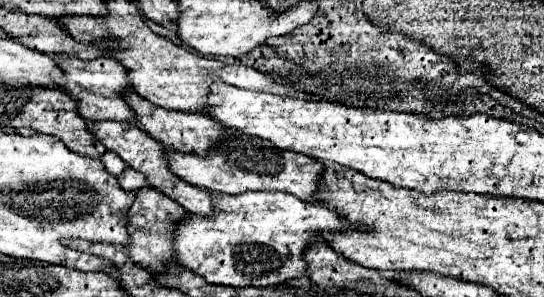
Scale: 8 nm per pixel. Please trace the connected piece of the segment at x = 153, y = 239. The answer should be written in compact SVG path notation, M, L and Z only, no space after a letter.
M142 188L134 194L136 194L136 198L134 198L132 206L128 208L128 220L126 220L126 230L132 240L126 246L130 260L148 270L164 270L164 266L168 266L172 262L172 250L174 250L172 226L176 226L176 222L182 216L186 216L186 210L154 188Z

